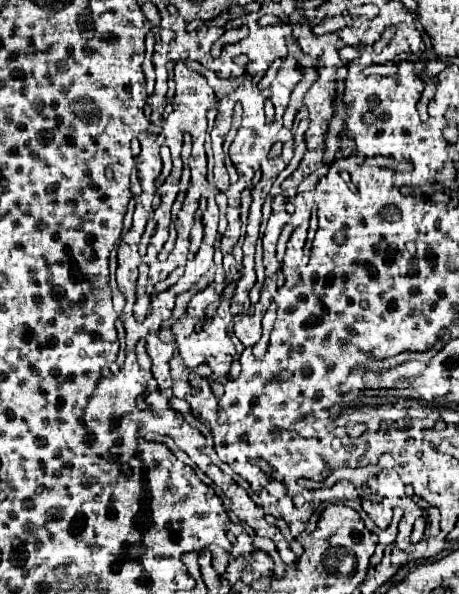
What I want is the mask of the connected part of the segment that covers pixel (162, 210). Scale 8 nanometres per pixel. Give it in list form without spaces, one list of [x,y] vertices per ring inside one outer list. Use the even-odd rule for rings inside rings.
[[[160,206],[157,210],[153,211],[153,217],[157,219],[158,227],[158,249],[155,249],[155,260],[157,259],[157,254],[163,248],[165,242],[168,239],[168,227],[171,222],[171,206]],[[157,211],[158,218],[157,218]]]

